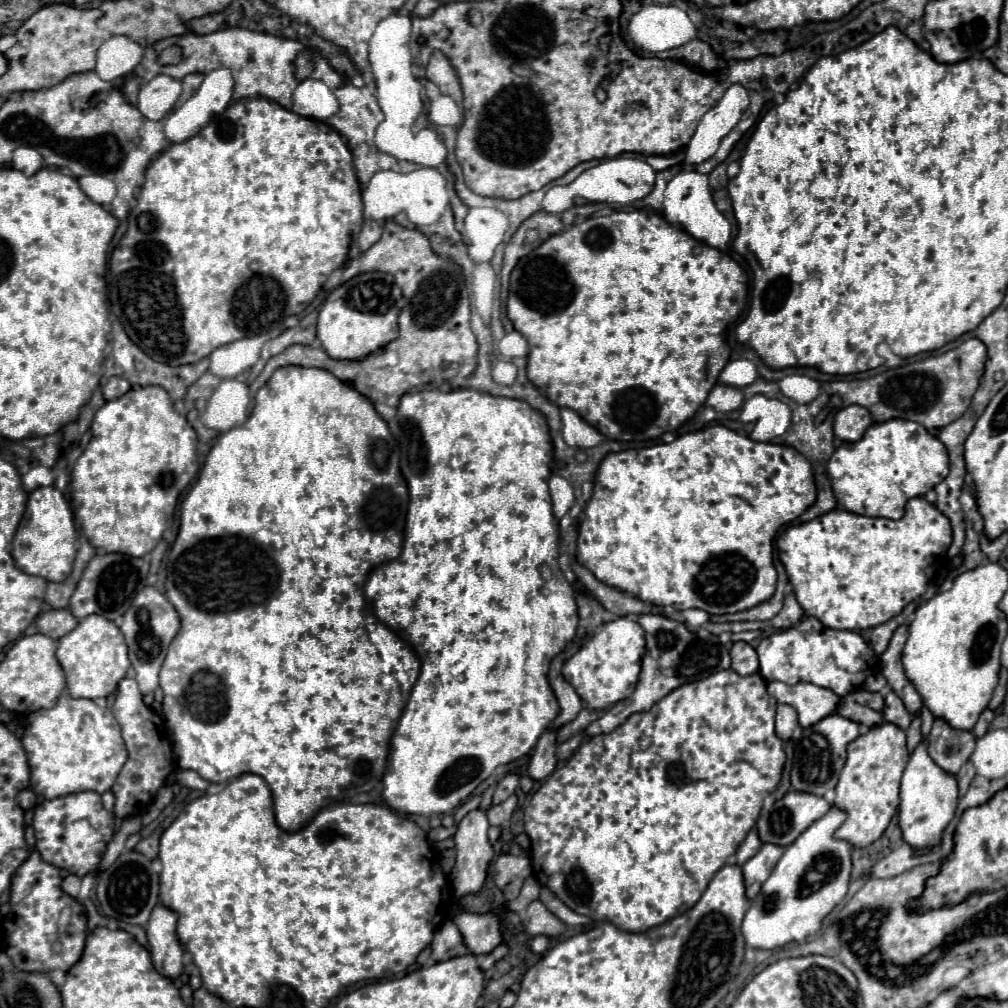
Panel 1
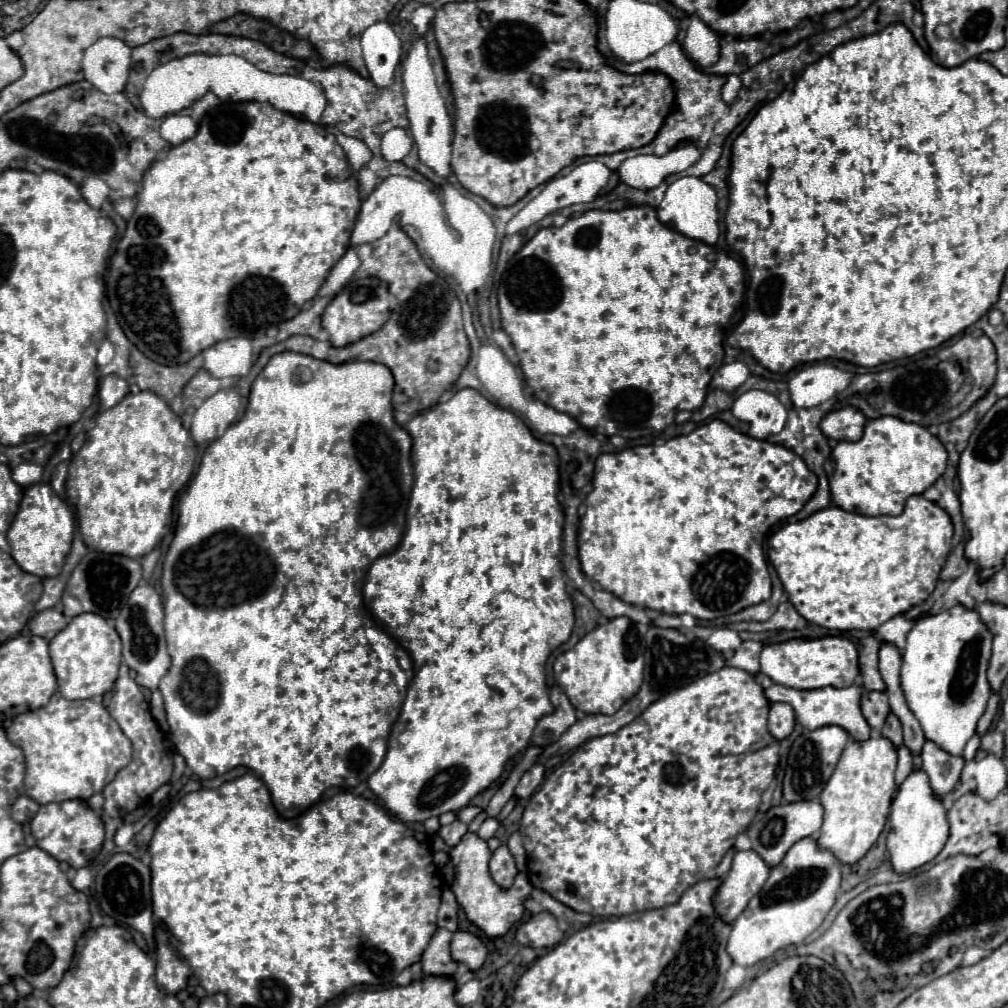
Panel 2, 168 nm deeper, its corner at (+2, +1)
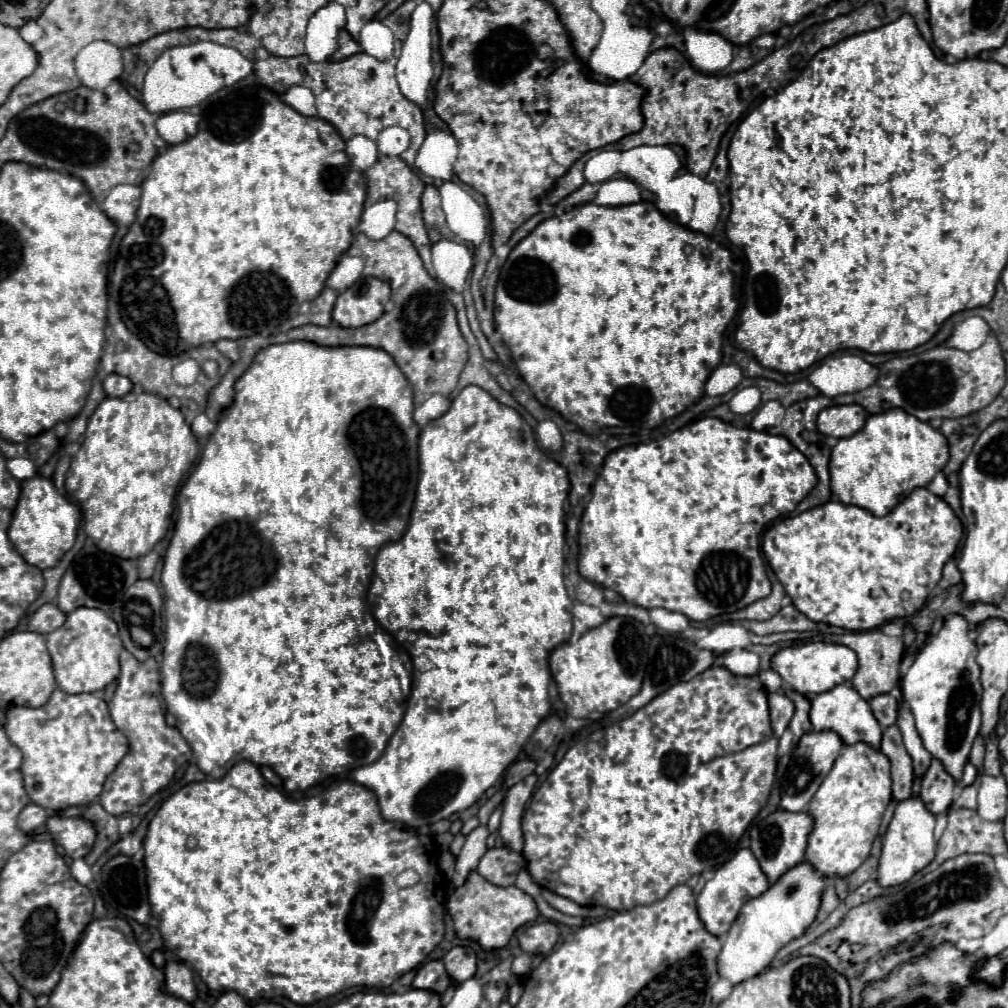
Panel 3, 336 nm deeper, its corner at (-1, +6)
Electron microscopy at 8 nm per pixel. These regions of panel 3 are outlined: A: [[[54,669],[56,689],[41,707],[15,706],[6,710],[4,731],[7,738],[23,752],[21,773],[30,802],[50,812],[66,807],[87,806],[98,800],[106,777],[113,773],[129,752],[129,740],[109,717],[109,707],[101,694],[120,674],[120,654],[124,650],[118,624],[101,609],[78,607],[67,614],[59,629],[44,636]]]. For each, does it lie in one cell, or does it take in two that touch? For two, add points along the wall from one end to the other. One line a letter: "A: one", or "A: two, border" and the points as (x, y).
A: two, border (57, 687), (68, 693), (99, 693)

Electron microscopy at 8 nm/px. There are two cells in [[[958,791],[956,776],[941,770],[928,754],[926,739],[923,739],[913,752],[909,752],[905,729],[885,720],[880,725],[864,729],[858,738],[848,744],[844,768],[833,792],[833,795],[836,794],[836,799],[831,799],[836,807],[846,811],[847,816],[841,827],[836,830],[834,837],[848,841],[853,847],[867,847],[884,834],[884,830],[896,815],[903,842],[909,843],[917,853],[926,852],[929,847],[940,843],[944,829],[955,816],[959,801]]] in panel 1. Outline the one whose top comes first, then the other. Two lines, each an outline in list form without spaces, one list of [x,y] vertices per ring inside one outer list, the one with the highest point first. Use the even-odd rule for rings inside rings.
[[[886,720],[880,725],[864,729],[858,738],[848,744],[844,768],[833,792],[833,795],[836,794],[836,799],[831,799],[836,807],[846,811],[847,816],[841,827],[836,830],[834,837],[848,841],[853,847],[867,847],[884,834],[884,830],[899,810],[901,780],[910,755],[905,729]]]
[[[923,739],[909,756],[904,769],[900,787],[900,806],[897,818],[902,831],[903,842],[916,850],[926,852],[929,847],[940,843],[944,829],[955,816],[959,801],[958,781],[955,775],[941,770],[928,754],[928,743]]]

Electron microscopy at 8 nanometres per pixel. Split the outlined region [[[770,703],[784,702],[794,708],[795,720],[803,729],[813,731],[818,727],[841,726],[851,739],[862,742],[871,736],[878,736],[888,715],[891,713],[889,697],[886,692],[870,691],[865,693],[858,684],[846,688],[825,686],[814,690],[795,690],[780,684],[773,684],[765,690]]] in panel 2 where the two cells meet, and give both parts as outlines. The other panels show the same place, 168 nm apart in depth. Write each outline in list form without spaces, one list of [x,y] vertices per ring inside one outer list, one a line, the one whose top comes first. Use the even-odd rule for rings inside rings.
[[[773,684],[765,690],[765,696],[770,703],[784,702],[794,708],[795,720],[803,726],[803,729],[813,731],[818,727],[841,726],[851,739],[857,742],[865,741],[872,736],[871,728],[861,709],[863,693],[864,691],[858,684],[846,688],[825,686],[825,688],[814,690],[795,690],[795,688]]]
[[[880,691],[864,692],[861,695],[861,709],[871,728],[872,736],[878,736],[891,713],[887,693]]]

